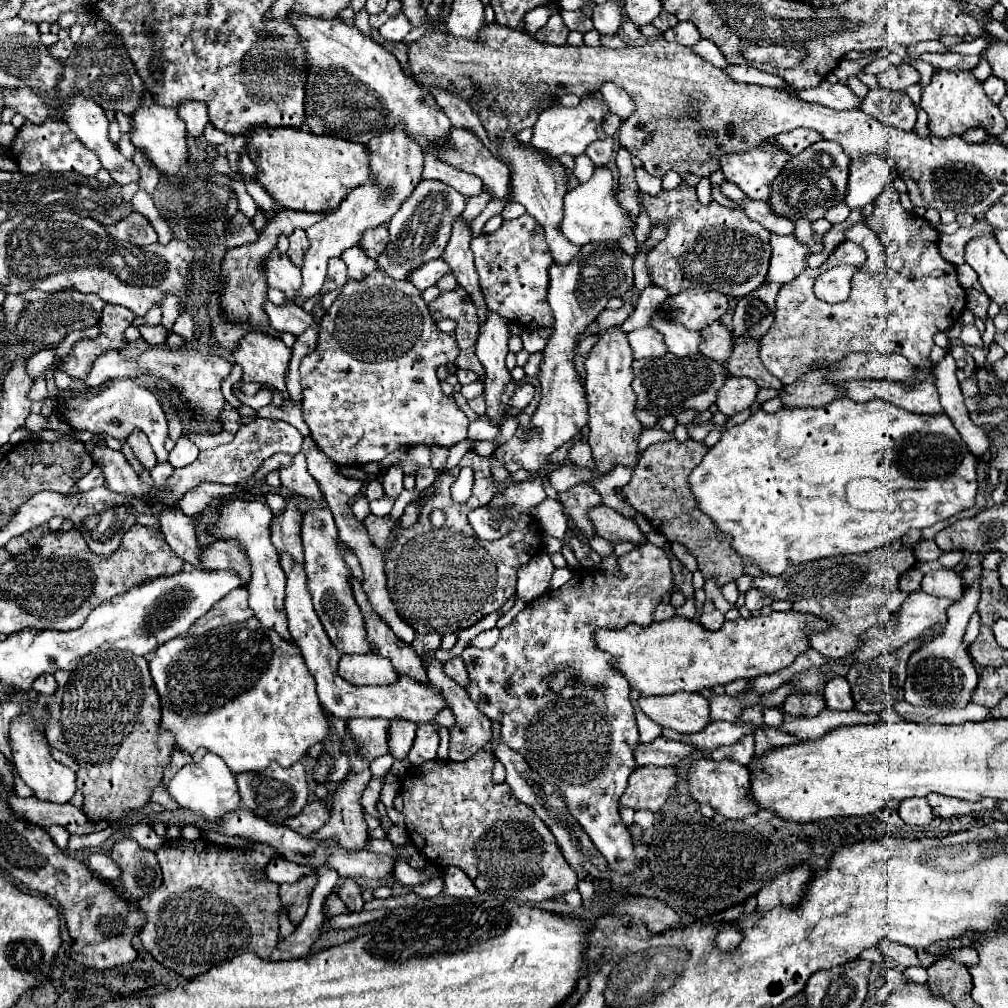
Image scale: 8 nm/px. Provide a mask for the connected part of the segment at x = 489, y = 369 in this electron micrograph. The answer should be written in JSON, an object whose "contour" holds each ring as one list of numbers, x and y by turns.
{"contour":[[487,312,487,318,479,324,479,340,475,344,477,358,481,360,487,380,485,380,485,398,487,398,487,416,495,422,503,422,505,408,499,404,499,396,505,384,511,380,511,374,505,366,509,328,507,318]]}

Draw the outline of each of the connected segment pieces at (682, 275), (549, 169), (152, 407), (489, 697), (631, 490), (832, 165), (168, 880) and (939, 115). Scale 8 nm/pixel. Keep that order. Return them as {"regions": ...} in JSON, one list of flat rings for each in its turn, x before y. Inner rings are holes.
{"regions":[[[685,182,675,190,661,190,655,198,639,192,639,202,647,208,653,224,669,222,665,240,647,256,651,282,667,290,669,296,687,288,705,286,705,282,715,282,719,286,711,288,717,288,725,296,741,298,763,284,771,256,769,230,747,218,741,208,725,208,717,202,703,206,697,200,695,188]],[[483,102,479,104,479,118,485,126,485,130,489,132,491,140,499,140,499,154,509,162,509,166,513,168,511,172,511,200,513,202,521,202,527,212,531,216,537,218,537,222,543,226,545,230,545,240,549,244,549,250,553,254,553,260,557,264,567,264,571,262,581,246,571,244,561,232,559,232,559,224,561,224,561,216,563,216,563,196,567,194,567,176,565,170,561,168,561,164,553,158,547,160,543,152,535,152,529,144,523,144,515,138,515,134,507,132,507,120,503,116,495,116,491,112,491,108,487,108]],[[135,380,111,382,101,394,89,396,89,398,87,396,61,398,57,412,77,430,89,430,93,434,107,432,117,440,125,440,127,434,131,434,135,428,139,428,149,436,153,452,157,454,157,462,167,462,167,456,169,456,169,452,165,450,167,418,165,418,163,406,151,390,147,390,145,386,139,386],[115,420,119,422,119,426,115,426]],[[645,544,641,548,633,548,631,552,623,554,617,558,617,564,623,572,623,578,607,578,599,568,577,568,573,570,573,574,585,574,585,576,577,576,577,578,571,578,567,584,563,584,561,588,557,590,551,590,551,592,545,592,545,596,539,596,535,600,531,600,515,618,509,626,501,628,501,636,499,636,499,642,493,646,493,648,487,648,487,650,479,650,479,648,465,648,461,658,467,666,467,672,469,672,469,696,471,700,475,702,475,706,493,722,499,722,501,724,501,736,503,736,503,742,517,750,525,760,527,764,531,764,531,768,535,768,535,772,539,772,539,776,543,776,543,780,555,784,559,788,559,794,563,796,563,800,567,800,567,808,571,808,571,812,575,812,575,818,579,820,579,824,583,824,583,830,591,836,593,844,599,848,599,852,607,858,609,866,615,870,615,872,633,872,637,868,637,862,639,858,633,854,633,844,631,844,631,834,627,830,627,826,621,822,619,818,619,796,623,794,625,786,627,786,627,778,631,776,631,772,637,770,637,764,635,764,635,748,639,744,639,730,637,730,637,720,635,720,635,712,633,712,633,706,629,702,629,684,627,684,627,678,615,668,615,664,611,662,611,654,603,652,601,648,597,648,595,644,595,634,599,628,625,628,627,624,639,624,639,626,651,626,653,624,653,612,655,612,655,606,661,602,661,596,669,590,673,590,675,586,675,580,673,580,673,570,671,570,671,562,667,558,667,554,653,546,653,544],[563,668,571,668,573,670,573,678,571,682,561,690,561,692,551,692,549,690,549,682,547,678,557,674,559,670]],[[671,438,667,442,651,444,641,454,631,482,623,486,623,494,627,496,629,504,653,524,653,528,665,534,669,542,681,542,697,558,699,570,705,578,715,578,717,584,723,586,725,582,743,576,745,564,741,556,727,544,727,540,719,536,719,528,715,528,715,522,707,514,699,512,695,496,691,496,687,476,693,472,695,466,699,466,707,452,709,446,695,440,677,442,675,438]],[[819,140,805,148,799,156,793,156,783,172,771,184,771,210,779,216,787,216,791,222,807,220,815,222,825,216,825,212,843,202,847,194,847,176,849,176,851,158,831,140]],[[175,838,165,840,155,854,163,870,163,884,139,900,139,908,145,914,145,926,141,928,139,938,143,948,157,962,181,976,195,978,245,952,253,952,261,960,269,960,279,942,277,916,281,910,279,886,263,876,263,868,269,864,269,860,279,856,273,846,251,844,247,848,229,848,209,840]],[[937,70,931,78,931,84,923,88,921,108,929,114,929,130,933,136,961,136,969,128,983,128,993,140,999,140,999,136,1007,130,1007,122,1001,116,999,106,989,100,983,84,975,80,971,72]]]}

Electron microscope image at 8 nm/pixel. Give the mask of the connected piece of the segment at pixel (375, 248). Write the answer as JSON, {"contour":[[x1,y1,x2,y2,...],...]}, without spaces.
{"contour":[[387,224,367,232,361,240,361,246,365,248,367,256,371,258,379,258,379,252,383,252,383,248,387,248,387,240,389,240,389,232,387,232]]}

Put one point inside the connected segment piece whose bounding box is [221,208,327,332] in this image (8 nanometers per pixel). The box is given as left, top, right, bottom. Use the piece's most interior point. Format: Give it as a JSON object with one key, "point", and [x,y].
{"point":[245,289]}

